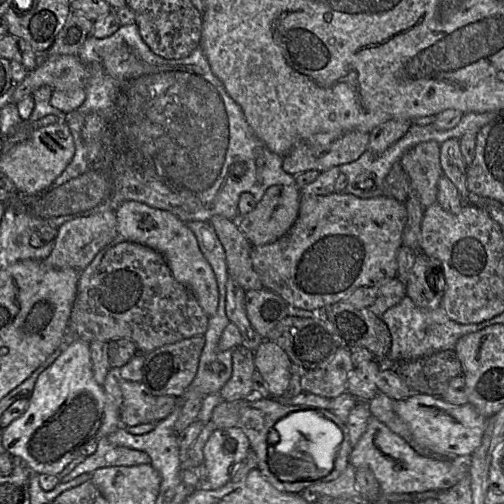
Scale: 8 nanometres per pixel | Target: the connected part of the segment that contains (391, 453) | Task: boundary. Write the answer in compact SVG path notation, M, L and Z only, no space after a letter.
M370 415L366 430L352 447L349 464L371 470L379 483L380 494L440 492L456 485L469 472L470 456L442 460L419 455L403 438Z

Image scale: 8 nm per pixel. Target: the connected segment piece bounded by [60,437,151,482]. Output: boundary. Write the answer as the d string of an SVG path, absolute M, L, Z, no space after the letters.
M103 437L97 442L96 451L64 476L60 482L68 482L82 474L92 474L101 468L143 464L151 464L151 458L148 454L115 445L109 441L108 437Z

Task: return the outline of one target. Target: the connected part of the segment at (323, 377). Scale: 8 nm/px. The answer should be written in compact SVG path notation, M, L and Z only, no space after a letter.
M340 346L326 366L308 370L301 377L302 392L333 399L347 392L347 379L354 367L350 349Z

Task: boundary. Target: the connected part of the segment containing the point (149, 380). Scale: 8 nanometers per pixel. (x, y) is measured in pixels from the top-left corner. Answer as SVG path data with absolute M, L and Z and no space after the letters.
M204 335L194 336L167 344L144 355L142 383L154 397L182 396L192 384L199 367L199 359L205 345Z

